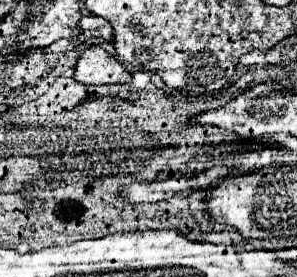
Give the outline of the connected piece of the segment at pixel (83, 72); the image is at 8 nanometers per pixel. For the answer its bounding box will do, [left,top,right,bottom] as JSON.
[73,44,131,86]

